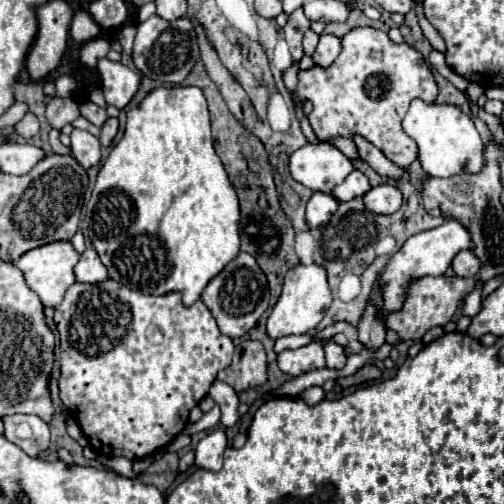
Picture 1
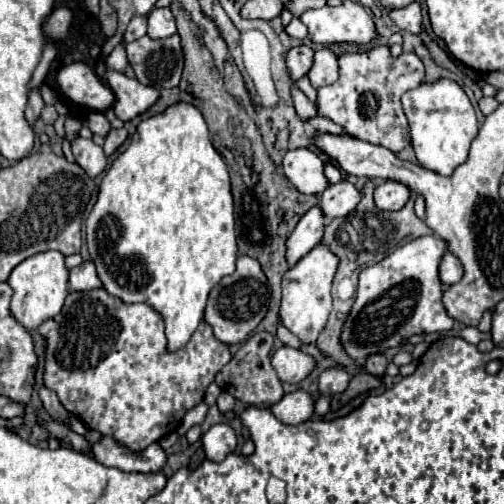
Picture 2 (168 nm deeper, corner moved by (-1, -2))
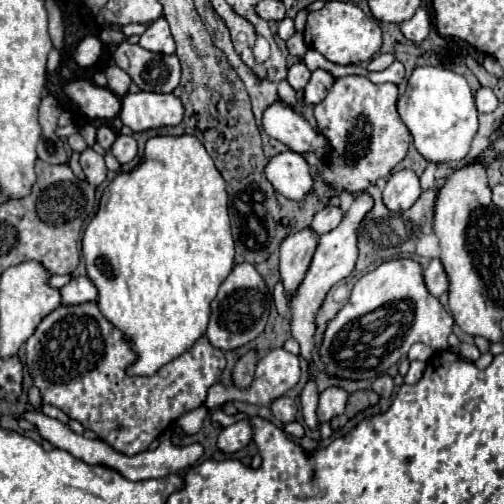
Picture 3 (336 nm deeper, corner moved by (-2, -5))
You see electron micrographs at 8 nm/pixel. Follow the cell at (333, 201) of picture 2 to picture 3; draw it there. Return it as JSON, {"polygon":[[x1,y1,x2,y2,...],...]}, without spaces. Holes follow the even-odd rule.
{"polygon":[[326,206,324,210,320,210,320,212,314,216,310,228,312,228,316,234,326,234,326,232,334,230,334,228,342,222,342,218,344,218,344,210,342,210,340,206]]}

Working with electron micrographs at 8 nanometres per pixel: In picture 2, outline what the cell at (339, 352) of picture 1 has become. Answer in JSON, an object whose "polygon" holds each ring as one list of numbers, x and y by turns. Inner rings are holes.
{"polygon":[[333,367,333,369,327,369,325,373,321,373,319,377,319,393,321,395,335,395,335,393,343,393,349,385,349,375,339,369,339,367]]}

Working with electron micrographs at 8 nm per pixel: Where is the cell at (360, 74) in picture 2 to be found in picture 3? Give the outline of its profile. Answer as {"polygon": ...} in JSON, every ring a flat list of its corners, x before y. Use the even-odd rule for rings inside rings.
{"polygon":[[366,76,336,78,328,96,314,106,318,130,328,138,332,156,324,168,324,180,330,188,358,192,386,176,408,152,410,130,396,112,398,86,374,84]]}

